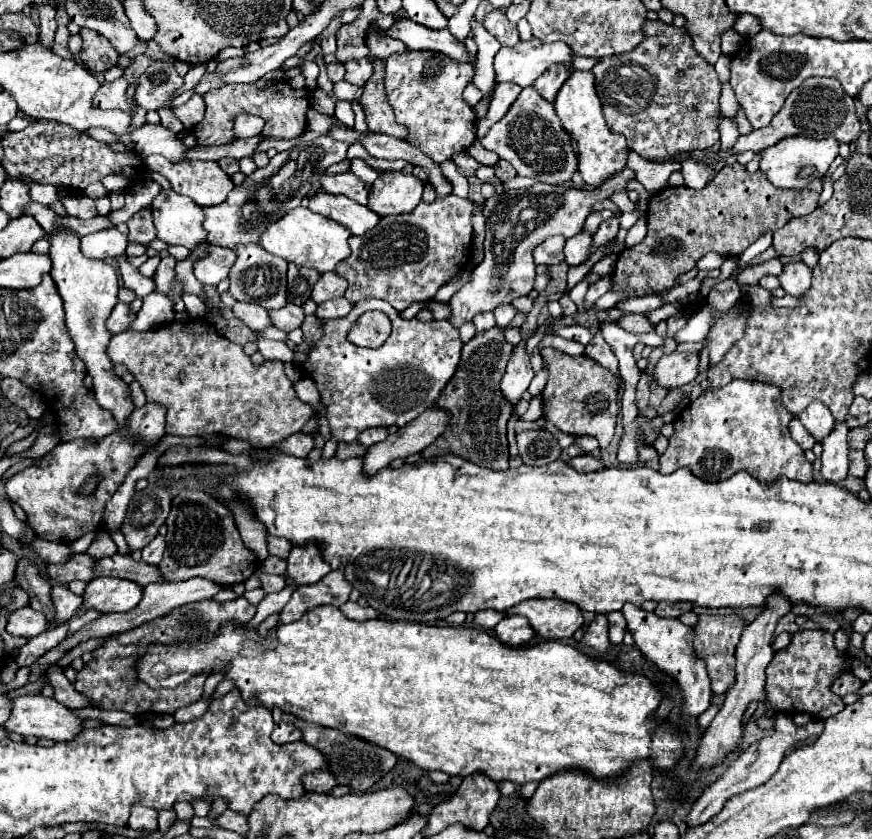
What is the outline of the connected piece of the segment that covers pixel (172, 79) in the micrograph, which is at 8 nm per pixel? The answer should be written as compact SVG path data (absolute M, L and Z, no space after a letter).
M153 61L149 69L139 77L135 101L143 109L171 107L173 95L183 87L183 77L175 71L173 63Z

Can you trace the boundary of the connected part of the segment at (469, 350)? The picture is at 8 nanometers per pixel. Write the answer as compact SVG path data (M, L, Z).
M491 327L489 331L477 333L469 343L463 345L457 373L447 385L447 389L443 389L443 395L437 401L441 409L447 409L453 415L451 423L447 431L421 453L425 459L453 453L481 467L489 467L497 471L509 467L505 425L507 419L511 417L513 405L503 397L499 389L499 381L505 373L505 365L513 349L515 345L505 341L505 335L499 327Z

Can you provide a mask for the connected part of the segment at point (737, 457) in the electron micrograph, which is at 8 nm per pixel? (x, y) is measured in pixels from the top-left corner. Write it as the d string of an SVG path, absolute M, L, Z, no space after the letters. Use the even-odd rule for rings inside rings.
M735 379L725 387L707 389L675 417L675 433L659 457L659 473L689 467L701 481L725 481L737 471L747 471L763 485L771 485L779 477L813 481L813 467L791 439L789 421L791 415L781 405L779 387Z

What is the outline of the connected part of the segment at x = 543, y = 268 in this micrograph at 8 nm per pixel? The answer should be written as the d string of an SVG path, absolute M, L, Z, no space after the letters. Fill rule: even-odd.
M546 265L536 266L536 278L534 281L533 289L542 292L550 281L550 276L547 274L548 267Z

